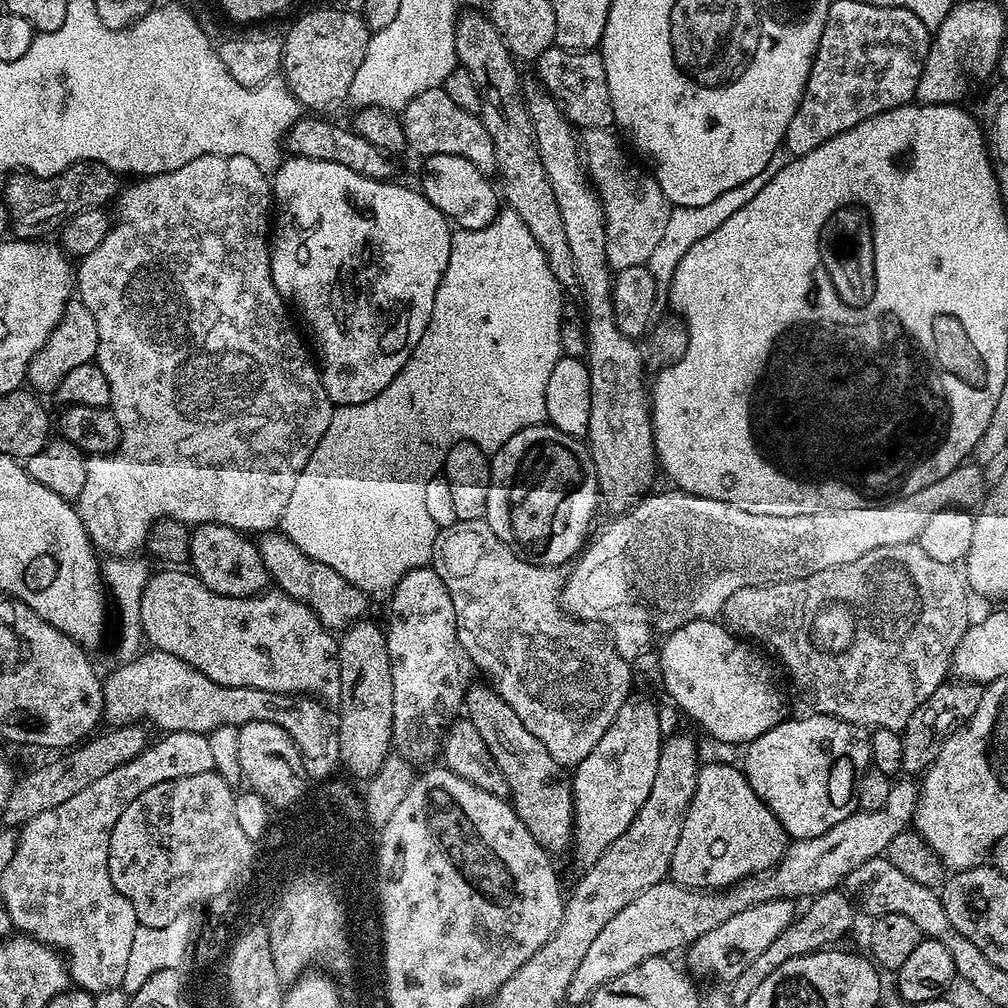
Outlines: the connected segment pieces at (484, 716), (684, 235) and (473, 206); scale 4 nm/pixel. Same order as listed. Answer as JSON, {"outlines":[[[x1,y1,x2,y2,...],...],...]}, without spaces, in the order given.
{"outlines":[[[481,681,468,684,464,692,466,718,482,734,492,764,502,774,507,799,520,824,545,853,569,851,572,836,572,781,565,765,550,758,550,750,522,726,522,718,491,685]],[[783,151,776,152,774,158,770,158,766,170,762,170,762,174,726,190,726,194,718,194,718,198,714,198,714,202,706,202,706,206,673,207,669,211,666,231,662,234,658,247,654,250,654,254,650,254,647,262,650,274,654,274,657,293,667,294,670,290,672,275,678,262,682,262,682,254,686,254,686,250,690,250,690,246,694,246,694,242,699,242,702,238,706,238,706,234,718,230,718,226,722,226,722,222,726,222,726,218,730,218,730,214,742,210,742,206,746,206,746,202,750,202,750,198,754,198,754,194,758,194,758,190,762,190,762,186,766,186,766,182,770,178,774,178,774,174,778,174,778,170,782,170,782,166,786,166,788,161,789,157]],[[432,155,424,161,425,174,420,190,428,201,461,231,485,229,500,211,495,185,469,159,457,155]]]}

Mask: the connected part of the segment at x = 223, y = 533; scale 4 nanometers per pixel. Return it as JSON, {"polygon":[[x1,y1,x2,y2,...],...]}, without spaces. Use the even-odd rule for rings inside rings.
{"polygon":[[197,524,191,529,191,534,188,555,191,571,210,590,223,596,258,596,269,587,270,577,260,557,260,549,253,541,252,544,248,541,251,539,245,533,221,524]]}

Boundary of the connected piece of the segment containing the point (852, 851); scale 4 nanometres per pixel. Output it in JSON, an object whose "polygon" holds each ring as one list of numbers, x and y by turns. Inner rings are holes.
{"polygon":[[897,779,891,785,886,804,877,807,876,812,857,810,851,812,846,818,842,818,842,822,838,822,838,826,830,826,830,830,826,830,814,838,792,840,788,849,784,851,784,856,774,867,765,872,748,876,737,884,731,884,729,888,697,890,683,888,675,882,661,882,650,886,650,890,642,890,642,894,638,894,638,898,634,898,634,902,622,906,622,910,618,910,618,914,614,914,614,918,610,918,610,922,606,922,606,926,602,926,598,938,594,938,594,942,590,942,586,954,582,957,582,962,578,962,578,970,574,970,574,978,566,993,567,1003,583,1005,597,988,618,978,618,974,626,974,626,970,634,970,634,966,638,966,652,956,667,957,672,954,668,952,676,952,679,948,687,949,698,938,702,938,702,934,706,934,706,930,714,930,714,926,734,918,734,914,742,914,742,910,750,910,750,906,758,906,771,900,796,902,799,901,799,896,815,898,829,889,839,889,843,885,845,877,850,874,850,870,858,870,858,866,862,866,862,862,870,862,870,858,884,856,890,846,890,841,894,839,894,834,905,831,913,823,918,788,915,783,912,785,908,780,899,780]]}

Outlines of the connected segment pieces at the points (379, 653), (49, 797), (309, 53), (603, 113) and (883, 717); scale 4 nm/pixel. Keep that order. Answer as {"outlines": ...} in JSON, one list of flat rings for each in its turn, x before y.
{"outlines":[[[365,618,351,624,339,633,340,645,340,760,352,776,371,778,384,760,390,755,392,734,388,725,392,722,392,675,388,657,388,637,385,629,380,628,371,618]],[[126,724,123,728,105,731,105,736,97,735,87,742,63,753,61,760,52,760,41,768,36,768,28,777,15,785,14,795,2,810,3,823,8,826,23,826,30,818,38,814,46,814,46,810,54,810,54,806,62,806,76,794,82,794,88,786,94,786,100,778,106,778,120,766,138,758,145,752,150,737,144,733,143,727]],[[320,8,317,12,308,12,300,16,292,24,288,33,283,33,284,53,280,59,283,83,293,98,305,109,328,108,340,99,347,97,352,91,354,74,358,74,358,66,362,66,362,58,370,46,370,29,364,22,363,15,343,12,340,8]],[[559,46,548,48,534,62,535,79,560,104,560,109,573,125,585,128,613,127,616,115,610,102,610,86,606,86,606,66,599,51,574,52]],[[913,542,870,550,862,554,862,558,854,558,854,562,818,570,818,574,810,574,810,578,740,588,736,593,730,594,730,598,726,598,722,623,733,636,755,642,757,645,765,644,769,648,767,649,769,653,777,652,781,662,788,667,788,672,792,675,793,686,800,691,801,698,812,707,809,709,813,713,821,716,837,716,848,724,859,724,865,730,884,728,888,732,903,733,906,722,910,722,910,714,914,714,914,710,918,710,918,706,926,702,926,698,930,698,930,694,934,694,934,690,938,690,938,686,949,679,952,655,958,642,962,642,962,634,966,634,970,623,967,595,969,596,969,593,966,591,965,581,953,565,930,558,920,544]]]}

